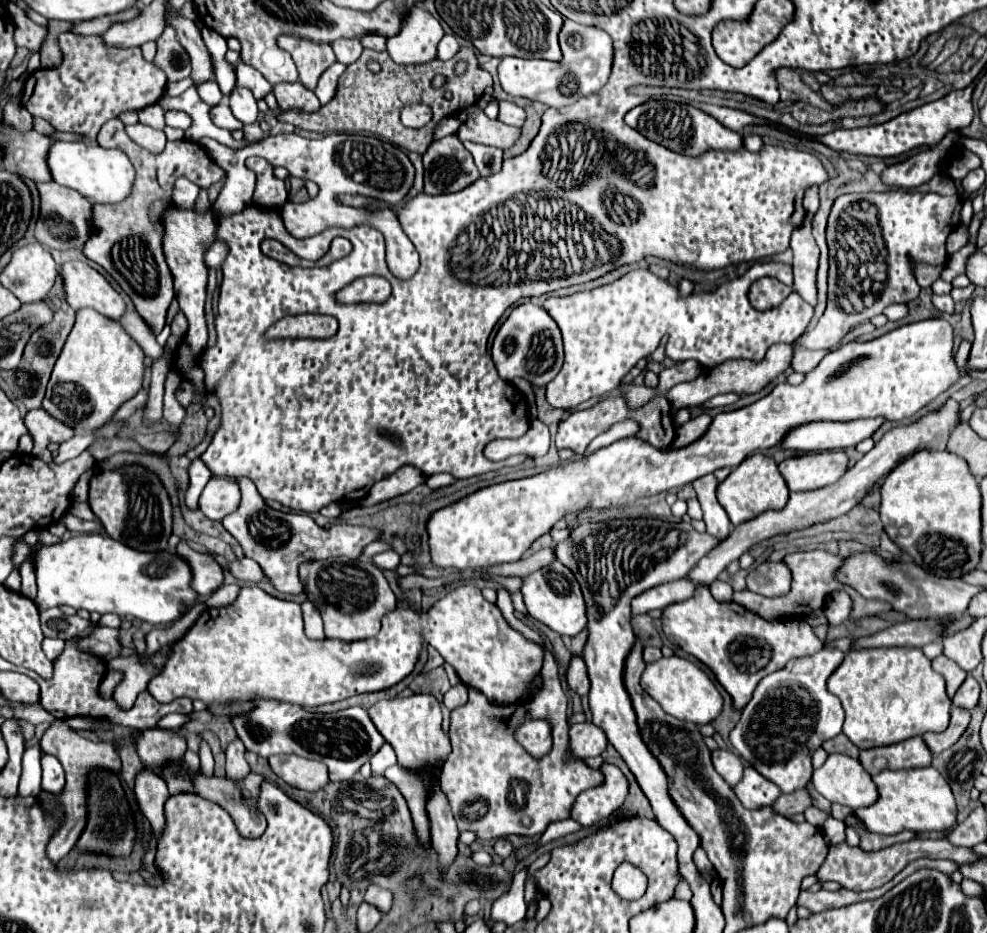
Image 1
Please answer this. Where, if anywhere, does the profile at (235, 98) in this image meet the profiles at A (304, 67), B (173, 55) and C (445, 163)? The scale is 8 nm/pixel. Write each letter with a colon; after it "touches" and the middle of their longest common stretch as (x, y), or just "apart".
A: apart
B: apart
C: apart

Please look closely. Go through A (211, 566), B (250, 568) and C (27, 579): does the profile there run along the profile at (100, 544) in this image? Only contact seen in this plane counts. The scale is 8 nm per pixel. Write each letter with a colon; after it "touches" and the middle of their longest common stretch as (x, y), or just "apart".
A: touches (190, 572)
B: apart
C: touches (35, 579)

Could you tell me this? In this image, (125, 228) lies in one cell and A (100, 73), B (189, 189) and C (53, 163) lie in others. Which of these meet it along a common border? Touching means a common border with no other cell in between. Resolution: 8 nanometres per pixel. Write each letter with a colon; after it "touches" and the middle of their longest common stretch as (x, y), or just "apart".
A: touches (102, 125)
B: touches (186, 178)
C: touches (131, 180)

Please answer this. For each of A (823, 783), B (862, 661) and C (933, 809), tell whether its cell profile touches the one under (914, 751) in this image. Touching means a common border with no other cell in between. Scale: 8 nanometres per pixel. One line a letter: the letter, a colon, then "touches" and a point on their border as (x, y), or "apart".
A: touches (863, 768)
B: touches (891, 744)
C: touches (900, 768)

